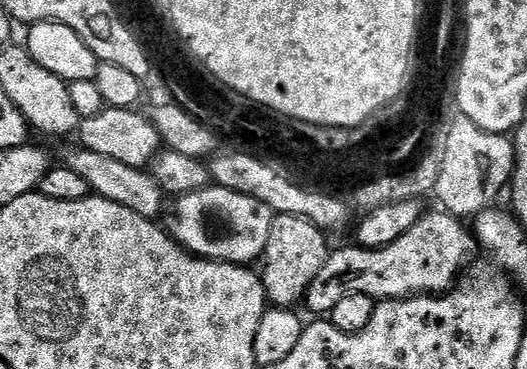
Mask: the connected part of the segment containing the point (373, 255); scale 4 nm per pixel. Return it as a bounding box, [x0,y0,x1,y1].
[304,210,479,314]

